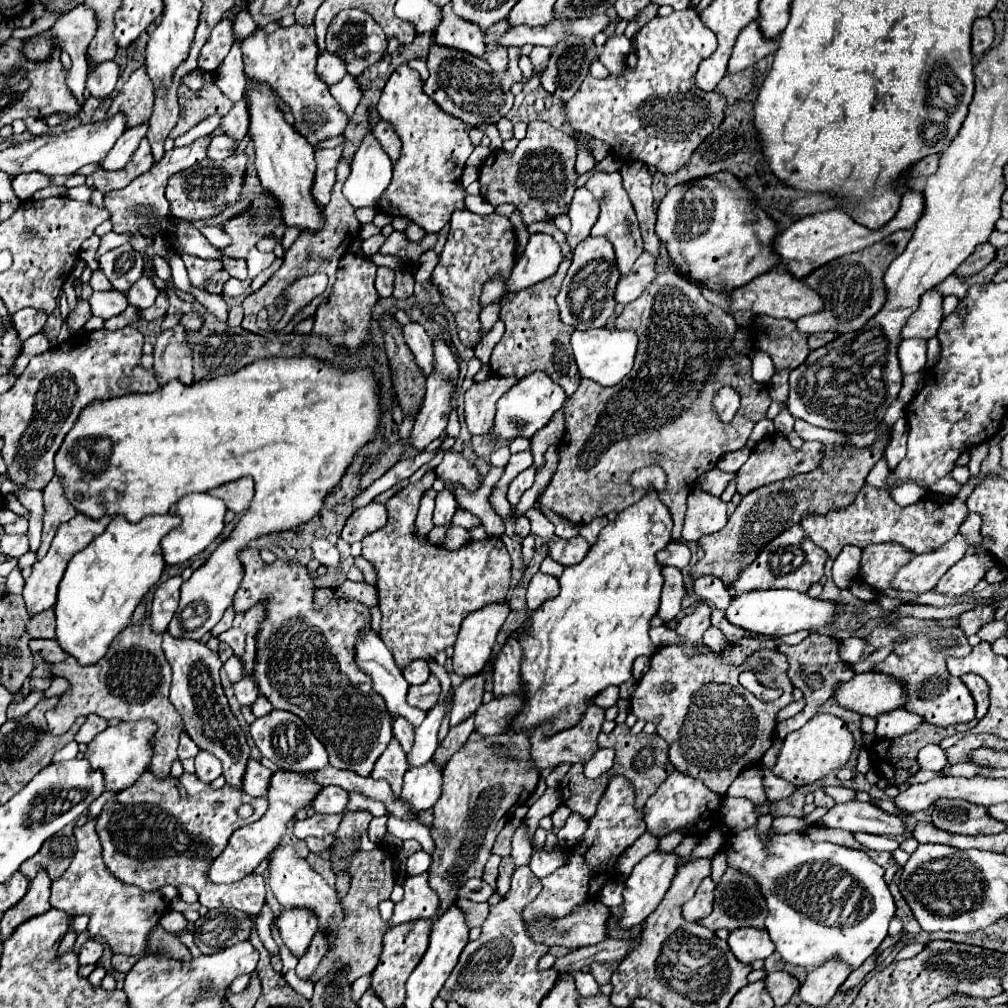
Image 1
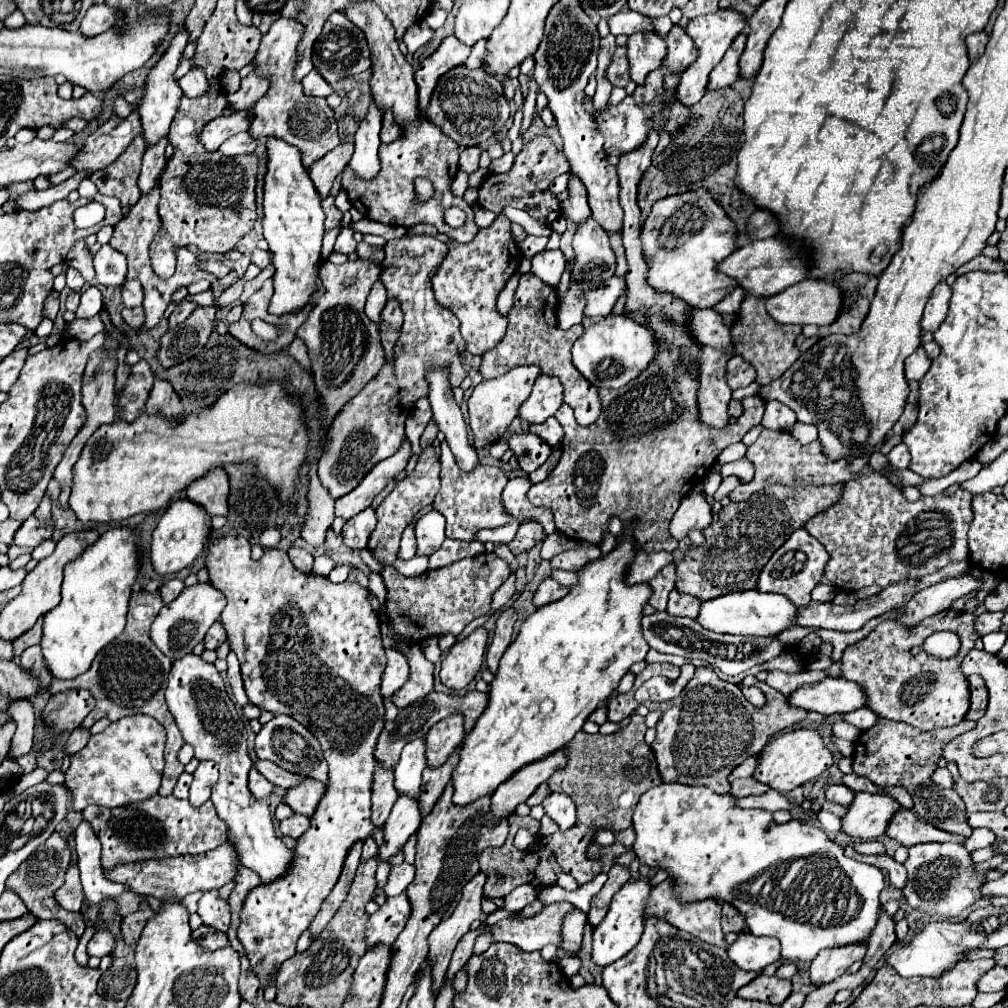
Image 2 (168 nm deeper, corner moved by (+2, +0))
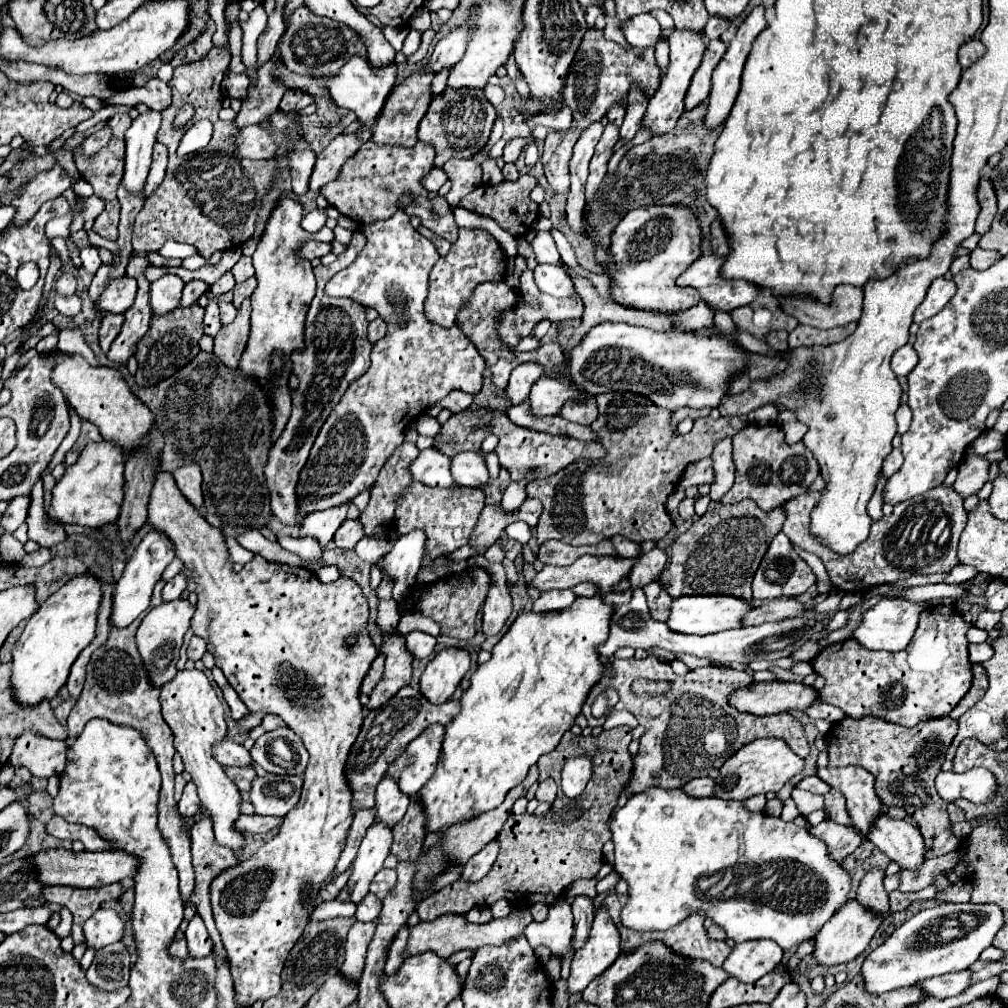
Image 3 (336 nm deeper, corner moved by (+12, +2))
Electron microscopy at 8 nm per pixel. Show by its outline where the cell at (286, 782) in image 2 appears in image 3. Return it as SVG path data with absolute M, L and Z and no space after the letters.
M223 739L223 741L215 743L213 745L213 757L223 767L231 767L231 765L245 767L245 765L251 765L249 751L243 745L231 741L231 739Z

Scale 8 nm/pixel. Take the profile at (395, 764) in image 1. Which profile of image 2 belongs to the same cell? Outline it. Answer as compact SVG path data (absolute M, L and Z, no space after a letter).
M377 765L373 777L373 795L371 795L371 803L373 803L371 819L375 825L383 825L387 821L397 795L399 793L393 787L393 769L385 769Z

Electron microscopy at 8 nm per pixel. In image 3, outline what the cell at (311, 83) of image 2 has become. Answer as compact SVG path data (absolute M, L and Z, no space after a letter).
M287 91L283 95L283 99L281 99L281 107L279 109L287 111L287 113L289 111L301 111L311 103L313 103L313 97L307 97L307 93L303 93L303 91Z

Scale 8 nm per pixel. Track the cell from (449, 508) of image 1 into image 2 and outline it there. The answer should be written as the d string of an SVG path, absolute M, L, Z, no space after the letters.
M431 509L417 521L415 535L417 535L417 555L431 555L441 547L445 539L445 517L439 511Z

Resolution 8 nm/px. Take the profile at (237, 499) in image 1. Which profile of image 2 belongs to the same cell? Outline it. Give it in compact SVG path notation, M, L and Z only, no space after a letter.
M223 469L211 471L209 475L205 475L205 479L199 479L197 483L191 483L185 491L185 495L203 505L209 515L227 515L229 513L229 475Z

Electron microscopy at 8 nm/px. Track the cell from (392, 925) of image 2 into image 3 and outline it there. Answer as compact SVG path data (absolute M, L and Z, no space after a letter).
M357 921L349 929L349 935L345 941L345 963L341 965L339 973L353 983L361 981L367 945L371 943L371 937L375 933L375 925L377 925L377 921L371 921L371 923L359 923Z

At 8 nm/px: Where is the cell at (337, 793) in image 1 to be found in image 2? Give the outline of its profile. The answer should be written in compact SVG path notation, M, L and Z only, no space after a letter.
M305 779L305 783L289 789L289 793L285 797L285 803L295 813L311 817L317 811L317 805L323 799L323 795L325 795L325 785L321 785L321 781Z

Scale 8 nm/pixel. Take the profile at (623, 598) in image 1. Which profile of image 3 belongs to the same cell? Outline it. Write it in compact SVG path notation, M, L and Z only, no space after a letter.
M601 595L595 597L577 597L575 605L571 605L571 609L565 609L563 613L549 613L549 615L519 615L515 619L515 623L509 627L509 631L503 635L503 639L493 647L491 651L491 659L487 663L481 663L477 667L477 671L471 675L471 687L461 695L459 703L461 703L461 711L453 717L451 723L445 725L445 735L443 735L443 743L441 743L441 753L439 753L439 761L437 761L437 769L433 773L433 777L425 783L425 787L417 793L417 801L423 807L425 813L425 831L429 833L437 833L437 831L445 831L447 827L461 823L461 821L469 821L485 811L491 811L495 807L501 805L501 801L505 799L507 791L517 787L525 777L531 765L537 763L537 759L545 753L551 753L555 749L555 745L559 745L561 737L565 731L569 731L575 723L575 717L581 713L581 705L587 699L587 693L591 691L591 685L595 685L595 681L599 681L601 673L603 673L603 665L599 661L599 653L595 651L597 645L601 645L607 639L609 633L609 619L611 619L611 609L613 605L605 605Z

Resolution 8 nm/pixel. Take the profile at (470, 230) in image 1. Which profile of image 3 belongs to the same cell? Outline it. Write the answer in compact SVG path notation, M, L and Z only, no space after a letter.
M459 227L459 237L451 245L449 253L441 257L429 275L429 295L425 299L425 317L431 323L443 327L455 327L455 317L459 313L459 305L463 305L465 297L469 297L475 285L485 281L503 281L505 277L505 263L507 257L503 249L495 241L491 233L485 229L467 229Z

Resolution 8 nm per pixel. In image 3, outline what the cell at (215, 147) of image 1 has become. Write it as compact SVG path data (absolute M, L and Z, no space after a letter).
M247 125L247 129L241 129L241 133L233 139L239 155L247 159L273 159L277 157L279 145L273 141L271 133L263 129L261 125Z

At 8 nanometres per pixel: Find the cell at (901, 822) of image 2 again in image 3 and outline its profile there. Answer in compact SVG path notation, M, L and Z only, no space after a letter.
M853 765L837 769L823 767L817 769L817 775L845 795L851 821L863 835L867 835L867 829L871 829L871 817L883 811L879 799L875 799L875 779L863 767Z

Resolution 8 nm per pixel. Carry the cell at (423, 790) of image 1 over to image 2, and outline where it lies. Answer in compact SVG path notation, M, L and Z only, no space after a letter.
M399 795L397 803L391 809L389 819L385 821L385 847L379 849L381 859L389 861L401 845L417 831L421 825L421 805L419 799L409 795Z

